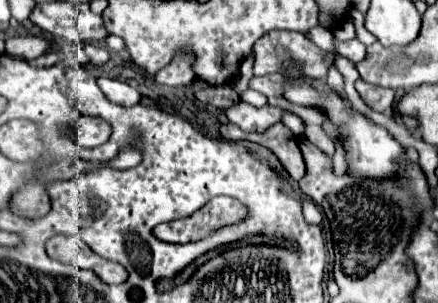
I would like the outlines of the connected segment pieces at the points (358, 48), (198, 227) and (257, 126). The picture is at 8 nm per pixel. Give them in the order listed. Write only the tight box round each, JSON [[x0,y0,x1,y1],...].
[[336,39,366,63],[152,197,248,243],[226,105,282,131]]

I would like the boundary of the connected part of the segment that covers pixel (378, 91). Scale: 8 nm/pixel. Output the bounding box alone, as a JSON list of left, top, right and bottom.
[356,79,394,111]

